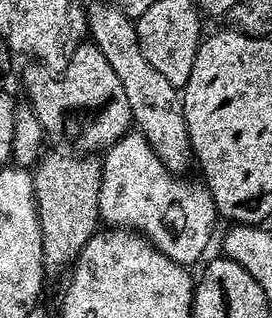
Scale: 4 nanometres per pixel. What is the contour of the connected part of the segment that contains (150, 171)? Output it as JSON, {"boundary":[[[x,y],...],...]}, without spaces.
{"boundary":[[[130,131],[121,137],[116,144],[104,150],[103,160],[101,161],[101,186],[99,187],[99,211],[101,221],[106,226],[114,230],[136,231],[145,240],[152,243],[155,248],[167,247],[169,239],[163,239],[163,215],[171,215],[173,207],[179,203],[179,189],[177,182],[179,179],[169,172],[164,163],[158,159],[153,148],[147,143],[147,139],[139,131]]]}

